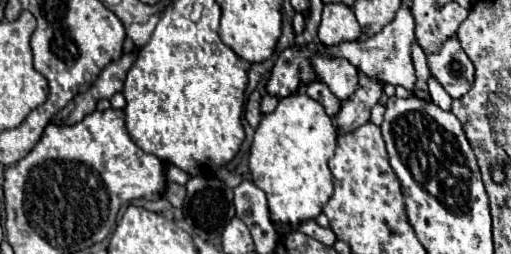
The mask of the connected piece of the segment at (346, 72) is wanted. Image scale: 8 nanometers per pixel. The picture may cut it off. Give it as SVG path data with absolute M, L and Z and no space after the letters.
M314 56L314 70L318 72L320 82L324 82L342 102L352 98L360 88L358 70L348 60L326 60L322 56Z

